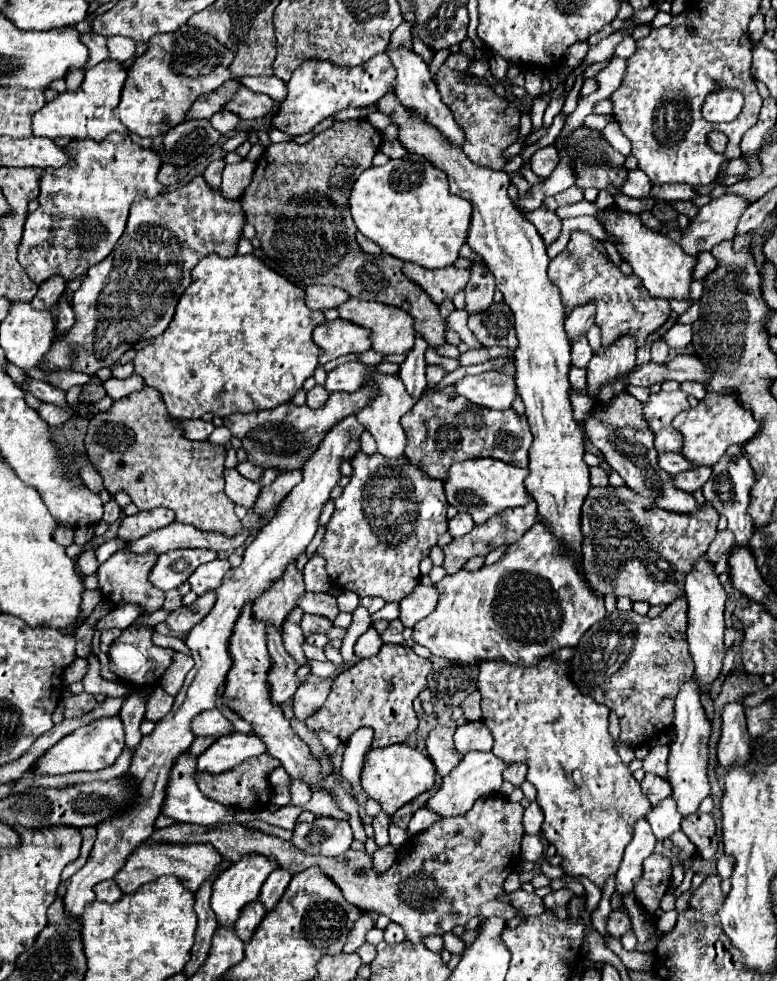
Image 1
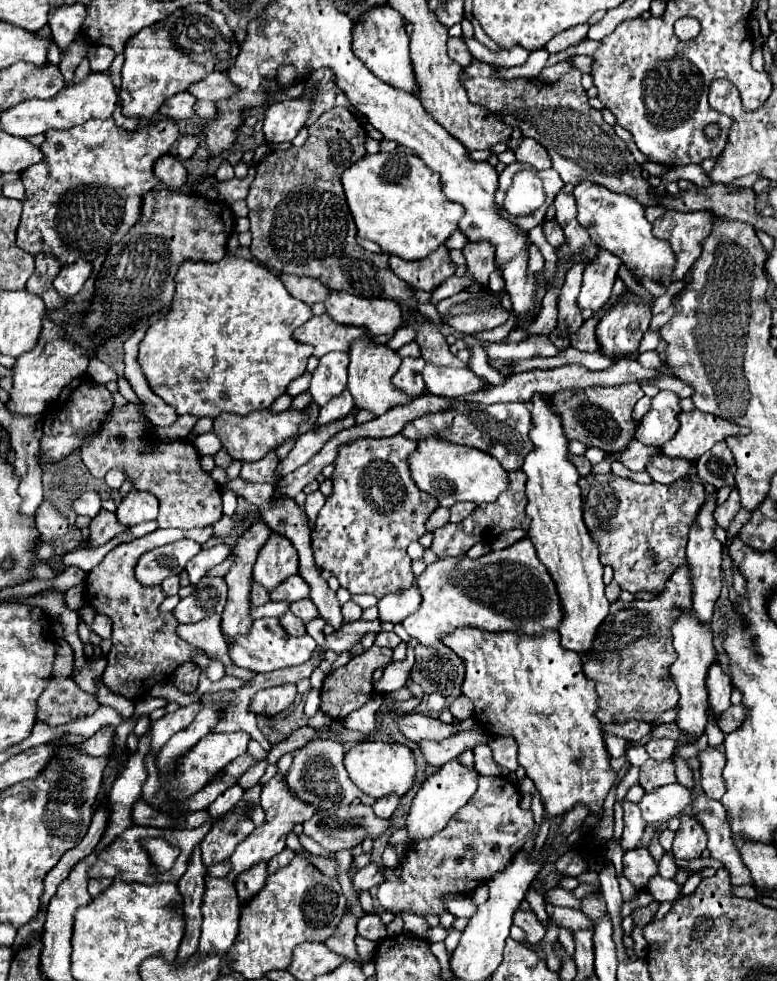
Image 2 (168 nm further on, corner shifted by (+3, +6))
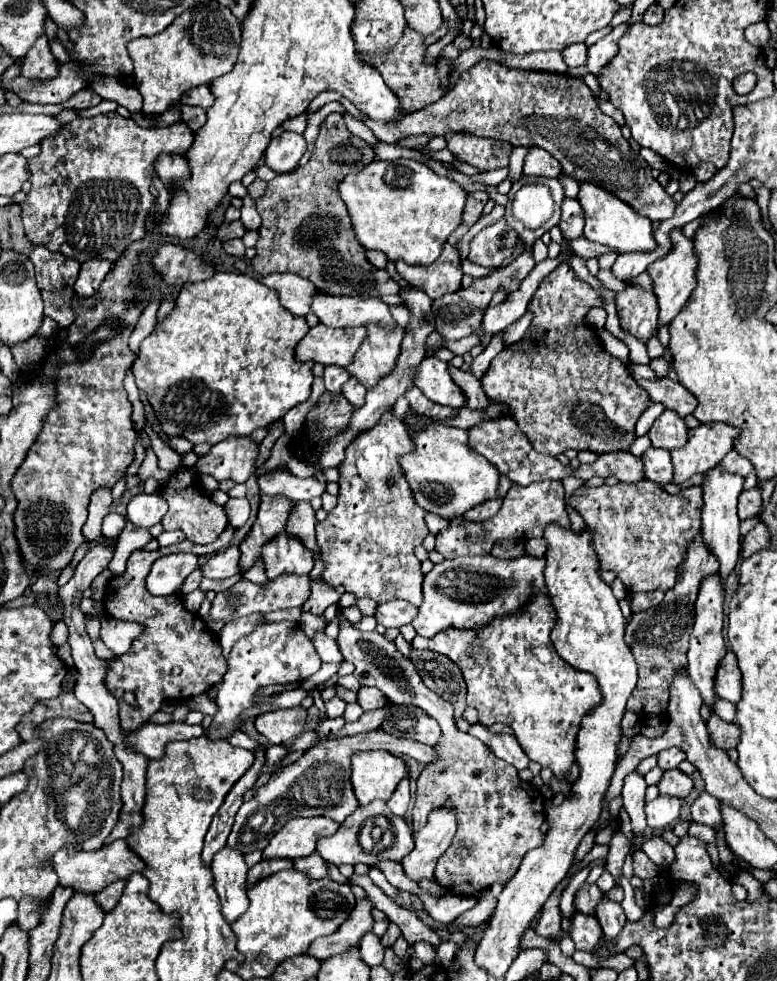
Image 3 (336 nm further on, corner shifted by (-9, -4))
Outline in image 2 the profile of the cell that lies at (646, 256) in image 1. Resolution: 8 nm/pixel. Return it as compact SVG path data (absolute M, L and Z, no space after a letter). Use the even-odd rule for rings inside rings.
M581 182L575 186L573 196L577 200L577 220L589 232L591 240L611 254L619 256L631 270L651 280L667 280L671 276L675 256L665 240L659 240L651 232L651 224L645 218L645 208L627 194L611 192L593 182Z

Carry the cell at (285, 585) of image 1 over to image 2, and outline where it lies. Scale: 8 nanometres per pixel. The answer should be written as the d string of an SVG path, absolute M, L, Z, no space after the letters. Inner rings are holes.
M275 532L265 542L263 550L259 552L259 558L253 566L253 578L265 586L267 590L273 590L283 582L285 578L297 574L297 554L295 546L285 536L275 538Z

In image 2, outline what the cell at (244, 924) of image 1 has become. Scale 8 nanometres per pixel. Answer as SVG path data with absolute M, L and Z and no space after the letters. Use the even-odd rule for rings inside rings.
M259 862L259 866L253 866L251 870L247 870L247 874L239 874L239 882L235 882L235 888L241 904L251 900L263 888L265 880L267 880L267 862Z

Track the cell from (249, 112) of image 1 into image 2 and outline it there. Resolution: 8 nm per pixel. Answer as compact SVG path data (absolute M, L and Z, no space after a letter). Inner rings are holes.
M211 72L207 74L207 78L201 78L199 82L195 82L195 86L187 88L189 94L193 94L199 100L223 100L231 94L235 94L235 86L231 86L231 80L227 80L225 72Z

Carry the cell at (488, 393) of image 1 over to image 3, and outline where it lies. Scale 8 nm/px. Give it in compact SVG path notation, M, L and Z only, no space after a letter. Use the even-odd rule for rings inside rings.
M429 356L423 360L415 376L415 386L419 386L429 400L451 408L461 408L467 404L467 396L449 376L445 362Z

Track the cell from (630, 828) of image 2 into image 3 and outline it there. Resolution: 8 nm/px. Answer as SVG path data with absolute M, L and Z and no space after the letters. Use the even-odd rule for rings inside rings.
M631 772L631 776L625 778L625 786L621 792L623 798L623 808L627 810L629 818L631 818L631 826L635 834L641 834L647 828L647 820L645 820L645 780L643 776L639 776L637 772Z

